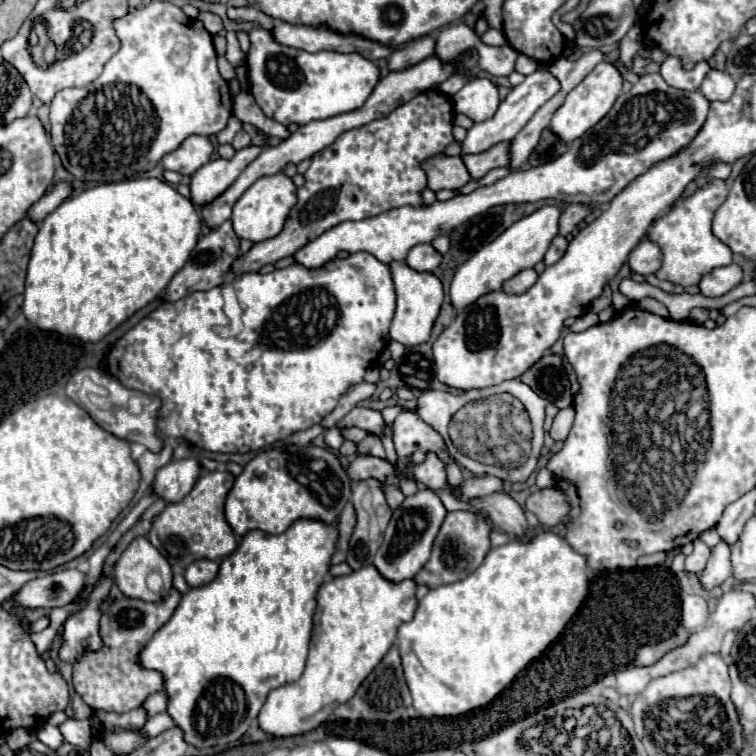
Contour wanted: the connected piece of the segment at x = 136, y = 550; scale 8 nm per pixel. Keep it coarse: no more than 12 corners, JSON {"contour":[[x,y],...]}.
{"contour":[[138,535],[120,555],[114,581],[126,597],[158,601],[146,577],[172,589],[172,569]]}

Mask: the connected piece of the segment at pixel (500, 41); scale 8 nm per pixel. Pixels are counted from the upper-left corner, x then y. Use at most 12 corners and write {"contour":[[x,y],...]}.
{"contour":[[486,29],[480,41],[492,47],[506,43],[504,33]]}

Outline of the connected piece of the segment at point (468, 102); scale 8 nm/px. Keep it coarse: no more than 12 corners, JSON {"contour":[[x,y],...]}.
{"contour":[[470,79],[452,95],[454,111],[476,123],[498,109],[498,89]]}

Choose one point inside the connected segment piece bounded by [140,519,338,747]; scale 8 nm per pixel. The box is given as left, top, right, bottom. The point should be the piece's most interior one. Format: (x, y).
(229, 643)

